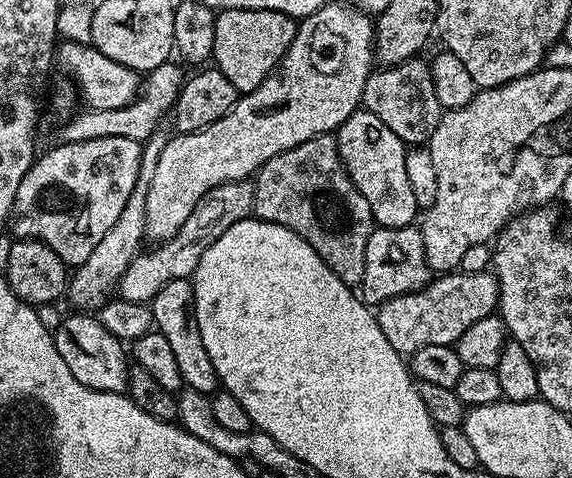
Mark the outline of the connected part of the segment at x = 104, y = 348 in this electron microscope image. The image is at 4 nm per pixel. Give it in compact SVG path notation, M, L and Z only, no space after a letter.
M74 314L78 316L66 316L58 324L58 329L53 329L52 335L56 350L60 350L60 358L72 370L72 378L91 390L101 392L126 392L126 383L132 364L128 359L128 352L124 349L123 341L117 340L99 322L94 314Z

